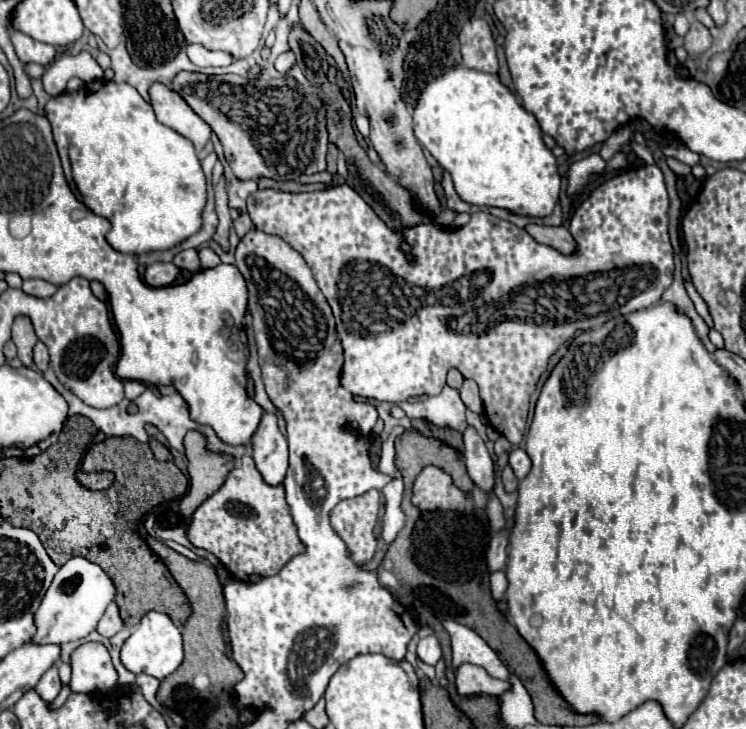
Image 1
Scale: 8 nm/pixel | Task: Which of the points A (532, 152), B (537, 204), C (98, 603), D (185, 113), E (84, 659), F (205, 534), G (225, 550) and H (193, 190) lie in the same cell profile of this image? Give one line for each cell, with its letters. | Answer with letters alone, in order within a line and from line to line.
A B
C
D
E
F G
H

